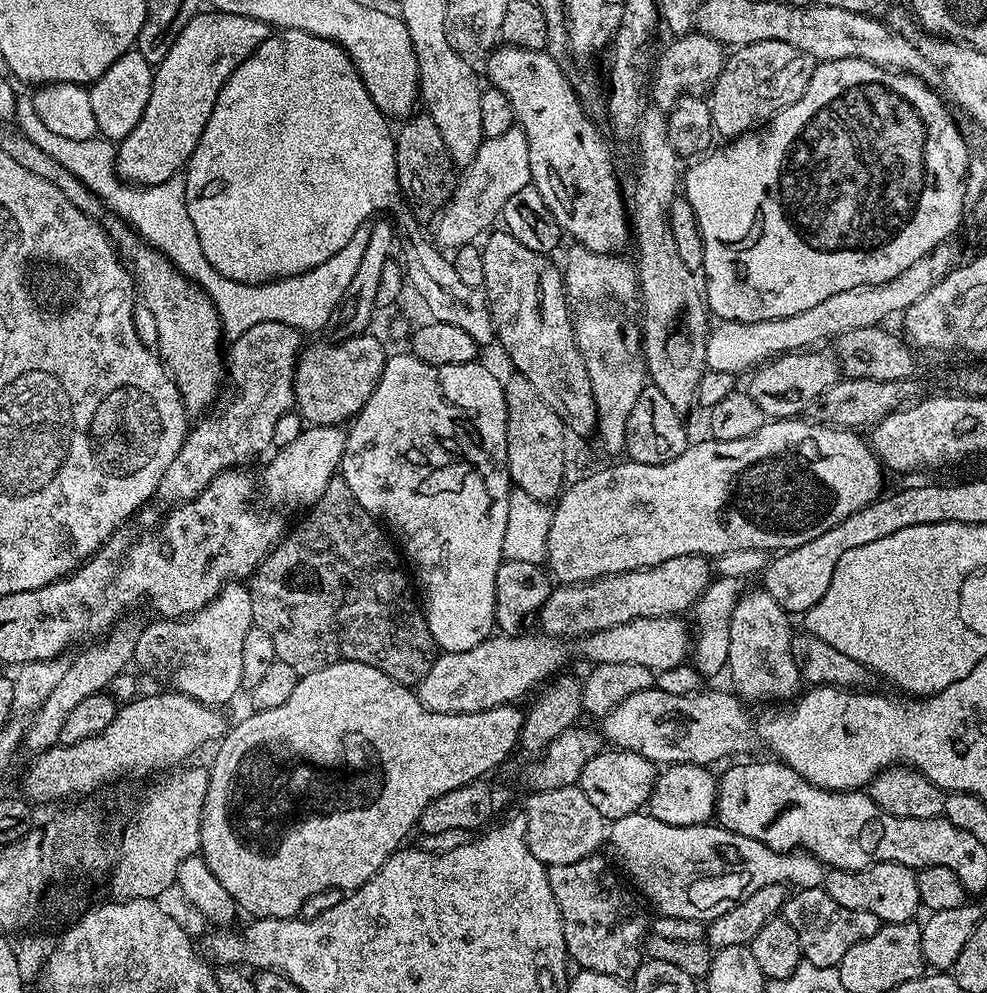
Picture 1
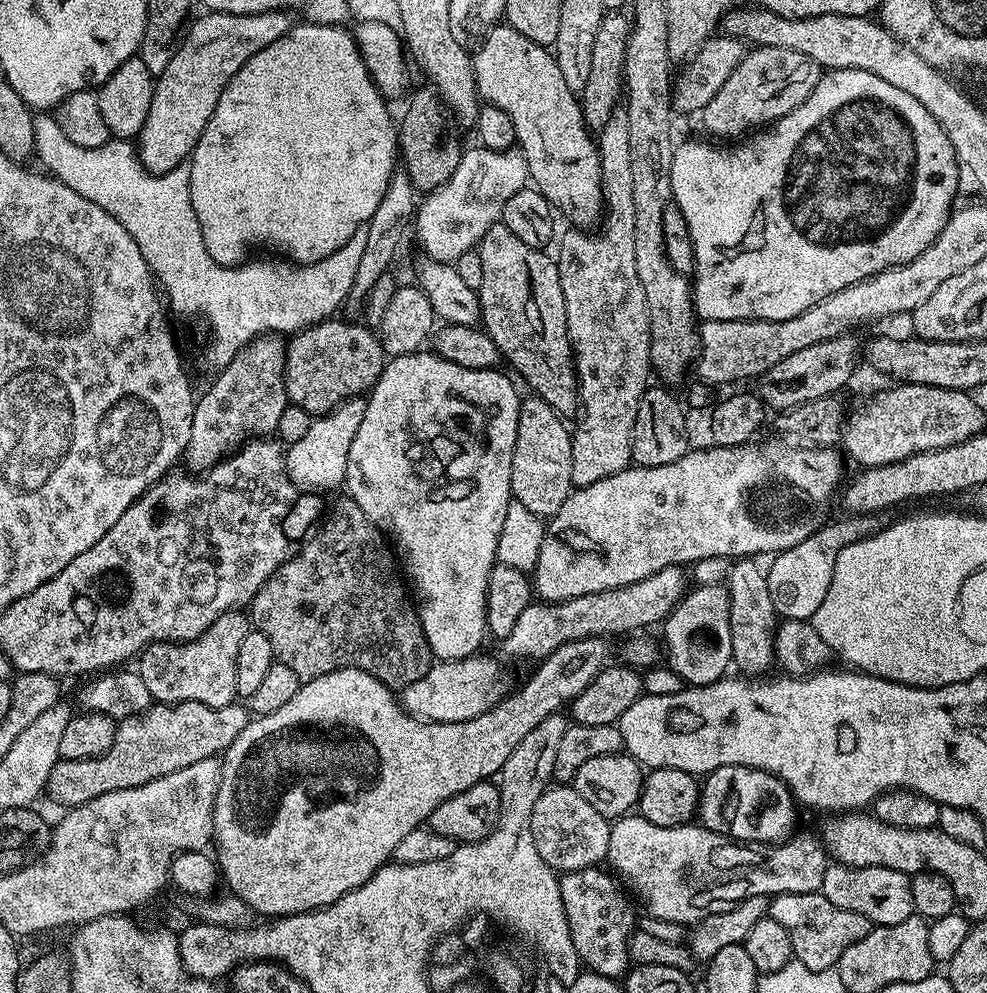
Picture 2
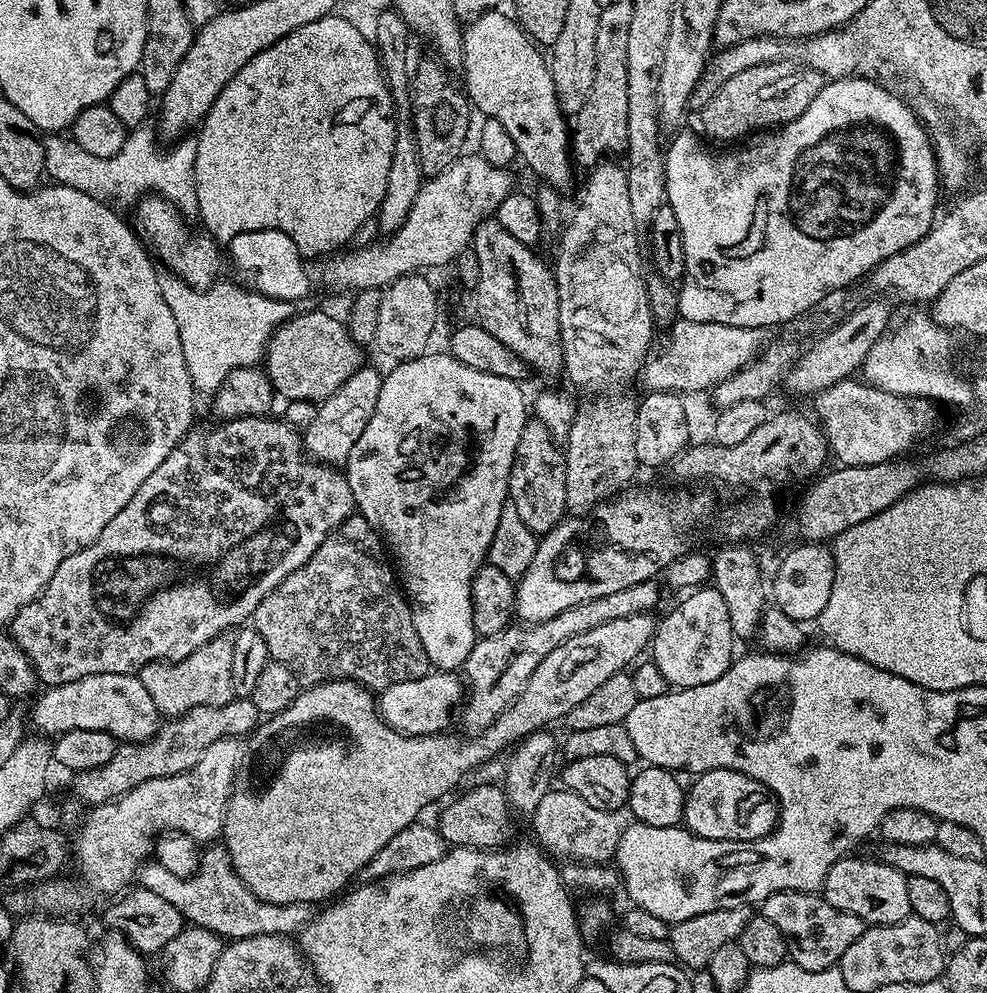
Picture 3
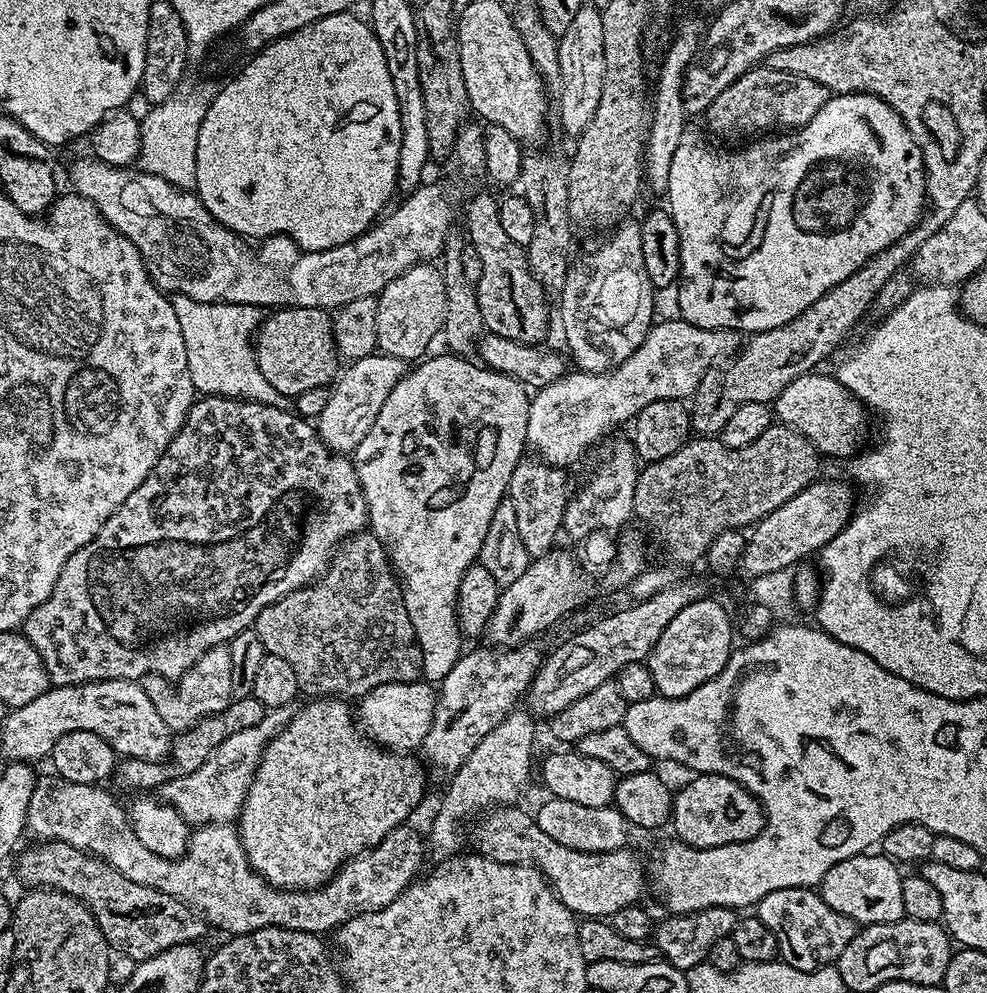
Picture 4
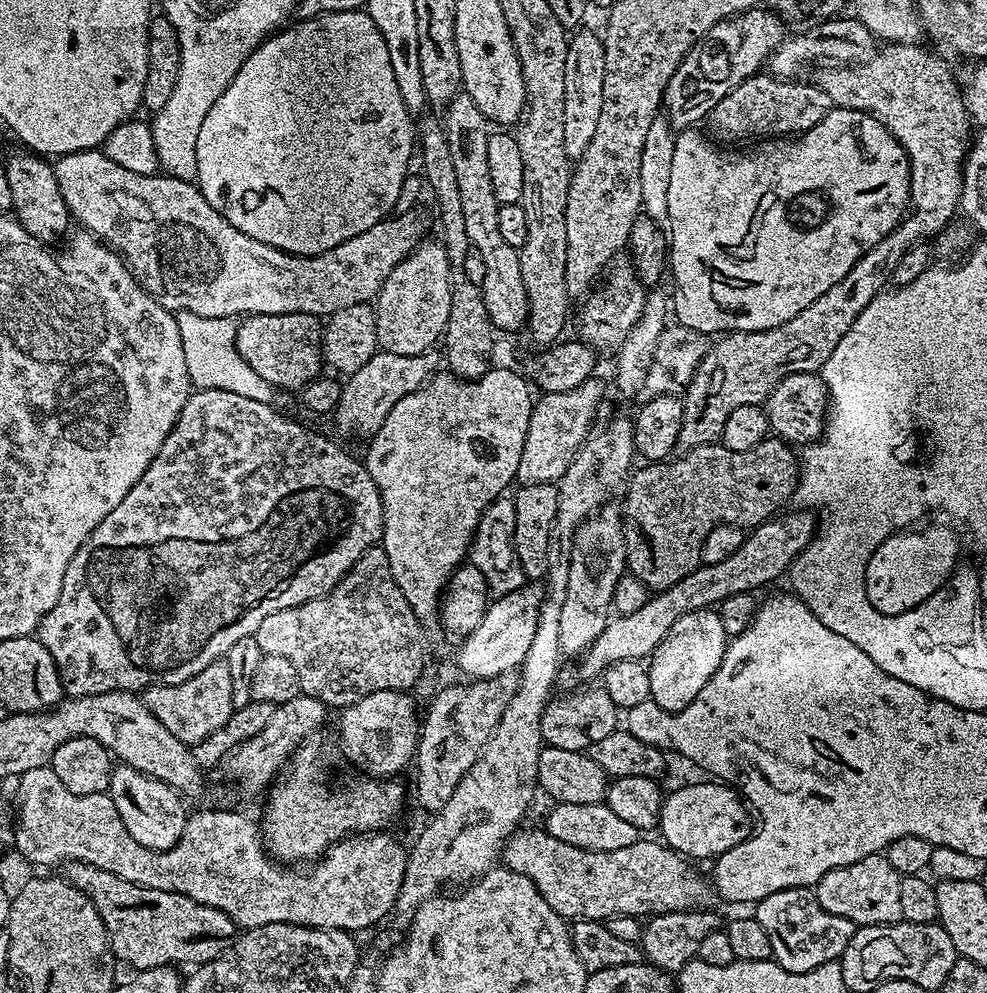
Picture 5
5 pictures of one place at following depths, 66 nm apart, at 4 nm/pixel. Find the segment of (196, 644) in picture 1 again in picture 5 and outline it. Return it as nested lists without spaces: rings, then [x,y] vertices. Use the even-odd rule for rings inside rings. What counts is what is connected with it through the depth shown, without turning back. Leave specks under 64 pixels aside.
[[[223,659],[215,660],[213,664],[206,666],[206,670],[202,670],[202,674],[194,674],[194,678],[181,684],[152,684],[144,689],[142,699],[150,714],[154,714],[154,718],[158,718],[158,722],[162,722],[162,726],[166,726],[170,734],[174,734],[174,738],[194,746],[214,734],[214,730],[226,726],[234,711],[233,691],[230,666],[227,659]]]

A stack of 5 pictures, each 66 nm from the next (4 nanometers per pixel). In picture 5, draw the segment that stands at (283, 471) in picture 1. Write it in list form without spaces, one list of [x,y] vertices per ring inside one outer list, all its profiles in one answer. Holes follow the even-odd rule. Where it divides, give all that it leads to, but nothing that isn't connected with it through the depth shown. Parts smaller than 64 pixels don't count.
[[[378,350],[366,365],[345,379],[334,413],[337,430],[348,436],[371,437],[382,426],[386,414],[390,414],[397,402],[427,383],[435,373],[436,362],[431,356],[428,352],[412,356]]]

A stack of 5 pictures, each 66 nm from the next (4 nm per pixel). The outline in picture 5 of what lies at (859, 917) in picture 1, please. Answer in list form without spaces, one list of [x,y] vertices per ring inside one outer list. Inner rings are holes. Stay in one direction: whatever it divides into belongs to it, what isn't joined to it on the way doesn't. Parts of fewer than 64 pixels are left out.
[[[807,888],[778,890],[762,898],[755,905],[754,915],[770,937],[772,959],[782,970],[794,974],[806,974],[831,960],[839,961],[858,927],[850,918],[838,918],[838,914],[822,910],[815,891]]]

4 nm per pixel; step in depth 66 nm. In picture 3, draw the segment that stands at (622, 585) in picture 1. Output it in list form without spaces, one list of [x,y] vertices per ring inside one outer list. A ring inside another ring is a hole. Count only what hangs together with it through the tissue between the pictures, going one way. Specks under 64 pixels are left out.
[[[655,579],[638,582],[638,586],[626,586],[626,590],[618,590],[614,594],[605,594],[602,598],[590,598],[590,602],[578,602],[578,606],[570,606],[570,610],[562,610],[562,614],[554,614],[554,618],[546,618],[546,622],[537,624],[517,623],[493,636],[481,636],[470,650],[462,669],[466,681],[466,699],[458,712],[458,724],[465,733],[475,734],[486,730],[502,715],[522,694],[530,674],[538,670],[538,662],[558,650],[560,644],[570,642],[577,634],[586,634],[594,626],[602,626],[602,622],[614,622],[614,618],[630,618],[630,614],[652,612],[660,600],[660,592],[656,589]]]

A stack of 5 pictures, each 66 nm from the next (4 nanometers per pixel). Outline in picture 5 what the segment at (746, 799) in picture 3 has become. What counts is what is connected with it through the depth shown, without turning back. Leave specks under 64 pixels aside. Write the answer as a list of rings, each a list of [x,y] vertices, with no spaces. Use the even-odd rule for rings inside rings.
[[[724,782],[708,783],[712,784],[684,784],[672,793],[669,791],[660,811],[658,832],[663,843],[692,862],[715,861],[717,856],[726,854],[726,850],[749,839],[754,828],[749,805],[735,787]]]

